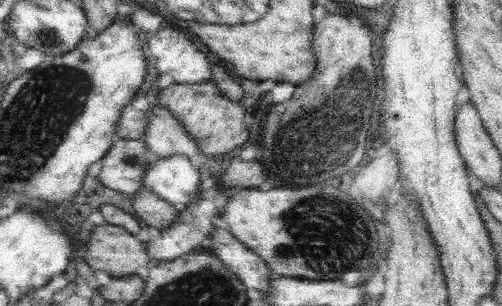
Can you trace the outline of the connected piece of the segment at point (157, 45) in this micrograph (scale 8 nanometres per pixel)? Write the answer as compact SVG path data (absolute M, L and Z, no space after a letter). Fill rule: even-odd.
M157 30L148 36L144 55L153 58L158 74L169 74L175 84L199 84L210 81L211 63L185 34L177 30ZM149 40L149 42L148 42Z

